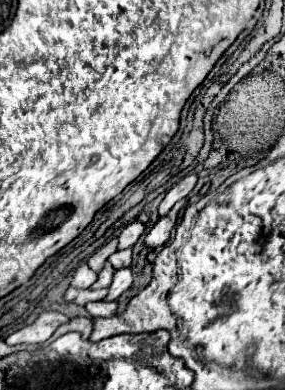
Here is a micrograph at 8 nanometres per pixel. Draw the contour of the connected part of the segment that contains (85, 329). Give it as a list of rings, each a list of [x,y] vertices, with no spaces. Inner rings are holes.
[[[75,317],[71,319],[69,323],[63,323],[59,329],[57,329],[57,337],[69,333],[69,331],[77,331],[81,335],[89,335],[91,333],[91,319],[87,317]]]

